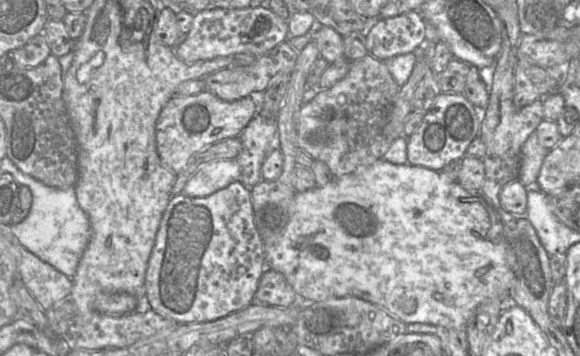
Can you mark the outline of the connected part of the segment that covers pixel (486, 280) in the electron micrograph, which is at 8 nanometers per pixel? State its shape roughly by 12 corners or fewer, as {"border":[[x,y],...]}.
{"border":[[384,158],[297,192],[265,267],[467,328],[513,280],[482,191]]}

